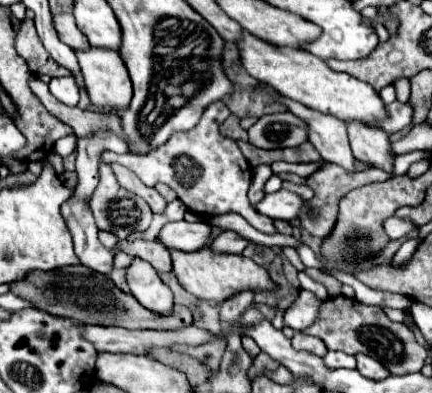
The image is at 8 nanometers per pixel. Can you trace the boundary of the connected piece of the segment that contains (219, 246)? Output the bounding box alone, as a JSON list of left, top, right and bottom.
[210,232,248,254]

